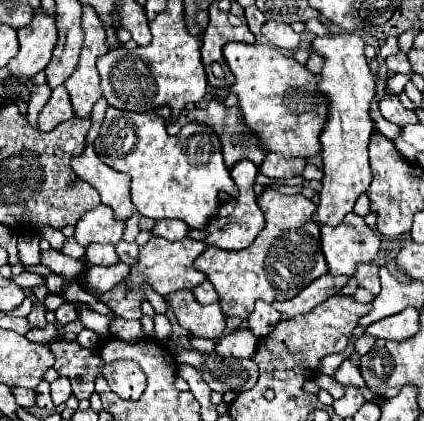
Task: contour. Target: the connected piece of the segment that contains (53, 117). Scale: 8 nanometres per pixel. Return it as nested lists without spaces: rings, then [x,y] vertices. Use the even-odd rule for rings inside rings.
[[[58,86],[52,90],[52,96],[48,104],[42,108],[38,116],[38,126],[42,132],[50,132],[56,124],[74,118],[74,108],[68,96],[68,90],[64,86]]]

